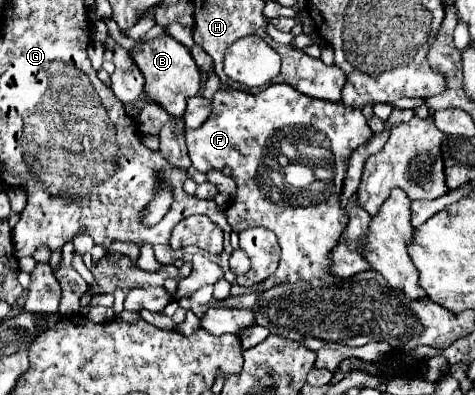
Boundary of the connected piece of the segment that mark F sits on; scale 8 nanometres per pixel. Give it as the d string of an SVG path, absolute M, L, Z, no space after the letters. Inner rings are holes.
M271 84L259 94L249 94L243 90L219 90L211 98L213 110L211 118L203 122L203 126L195 130L187 130L187 148L189 158L199 172L207 172L209 168L223 170L223 166L231 166L233 180L237 184L235 200L227 206L227 222L237 233L257 226L265 226L275 232L281 246L281 260L271 278L263 282L263 286L275 286L283 282L311 280L329 276L327 254L339 242L341 232L347 226L347 212L341 208L341 190L345 180L347 162L351 150L367 142L373 132L367 126L367 118L361 110L347 110L341 102L327 102L317 98L307 98L299 94L295 88L287 84ZM315 168L325 168L331 172L331 180L315 180Z

